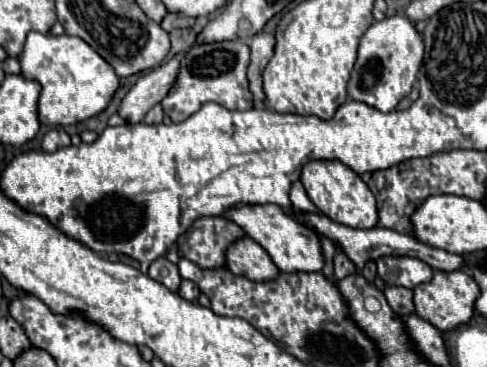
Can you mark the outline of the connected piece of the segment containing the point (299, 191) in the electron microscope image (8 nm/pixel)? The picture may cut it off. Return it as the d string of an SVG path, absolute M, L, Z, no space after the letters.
M295 181L293 187L291 187L291 203L295 209L299 211L309 211L309 213L317 213L317 207L309 201L307 193L305 193L305 187L301 185L301 181Z

